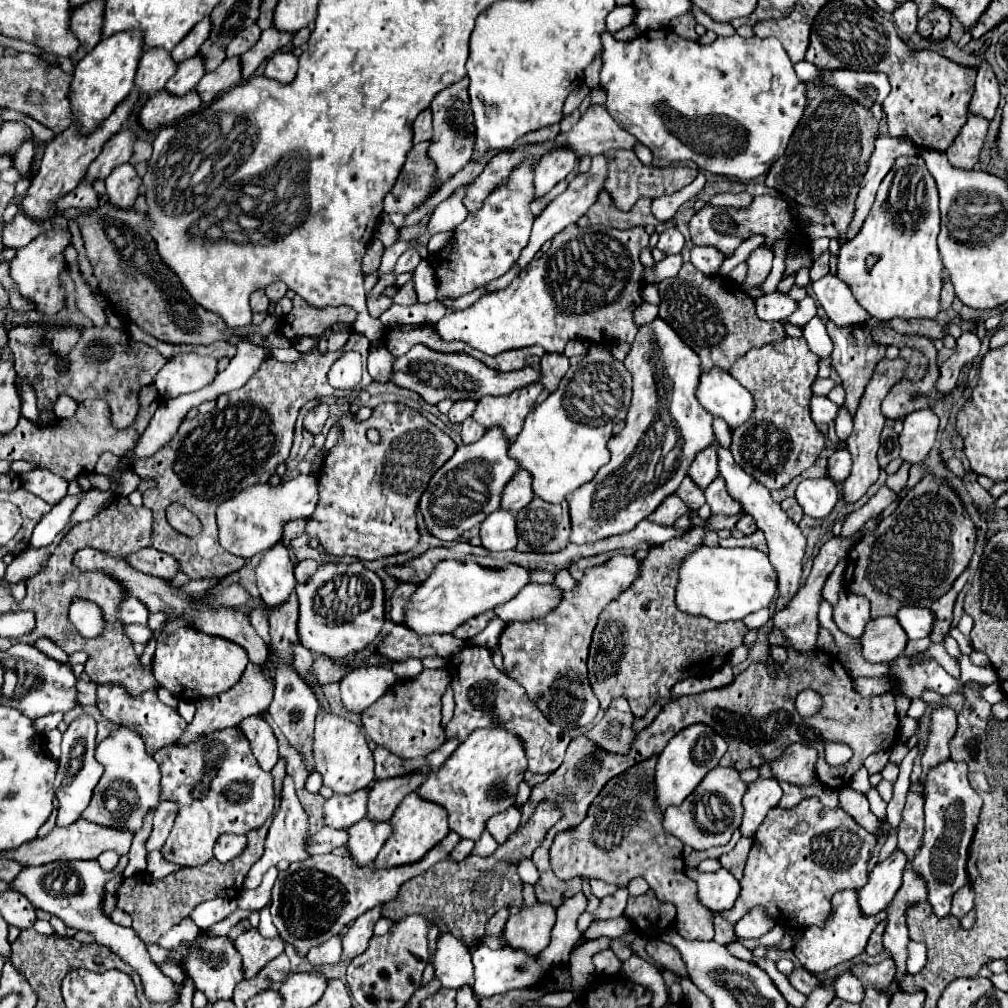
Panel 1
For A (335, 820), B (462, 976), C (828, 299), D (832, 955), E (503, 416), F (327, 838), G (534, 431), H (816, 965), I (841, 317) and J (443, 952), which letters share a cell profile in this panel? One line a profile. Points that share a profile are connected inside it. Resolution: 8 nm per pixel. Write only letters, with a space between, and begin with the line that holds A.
A
B J
C I
D H
E
F
G

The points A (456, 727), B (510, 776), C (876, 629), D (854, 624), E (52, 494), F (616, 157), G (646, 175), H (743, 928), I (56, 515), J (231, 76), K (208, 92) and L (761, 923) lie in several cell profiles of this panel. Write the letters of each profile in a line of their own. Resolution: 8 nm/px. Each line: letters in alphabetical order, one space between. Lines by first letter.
A
B
C
D
E
F G
H L
I
J K

